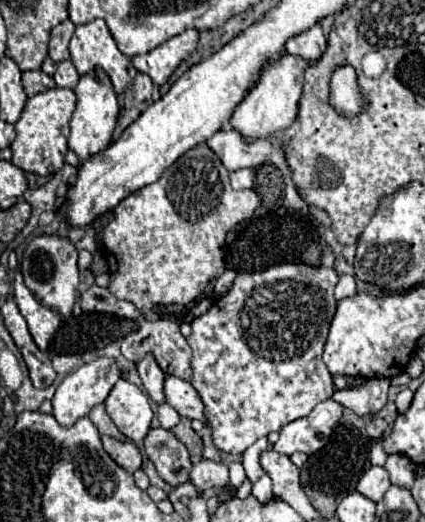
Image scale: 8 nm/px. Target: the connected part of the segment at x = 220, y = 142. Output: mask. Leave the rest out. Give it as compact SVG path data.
M220 130L206 144L218 154L218 158L222 158L222 164L230 172L240 168L256 168L264 164L272 152L270 140L246 144L236 130Z

